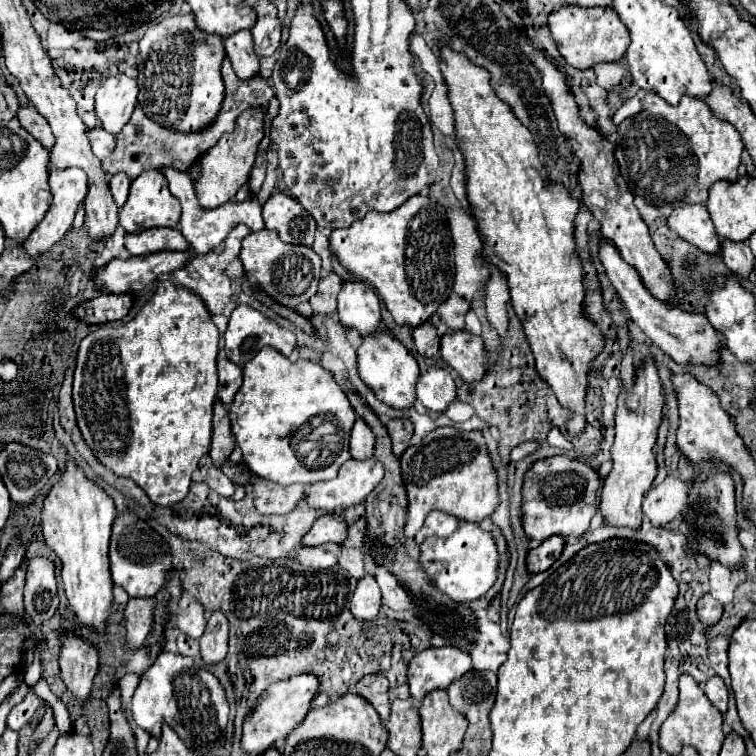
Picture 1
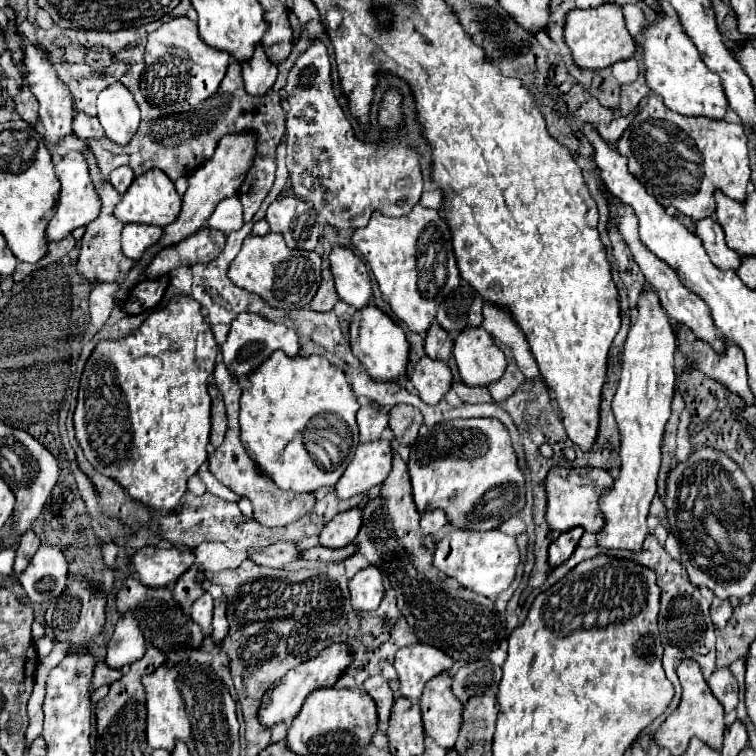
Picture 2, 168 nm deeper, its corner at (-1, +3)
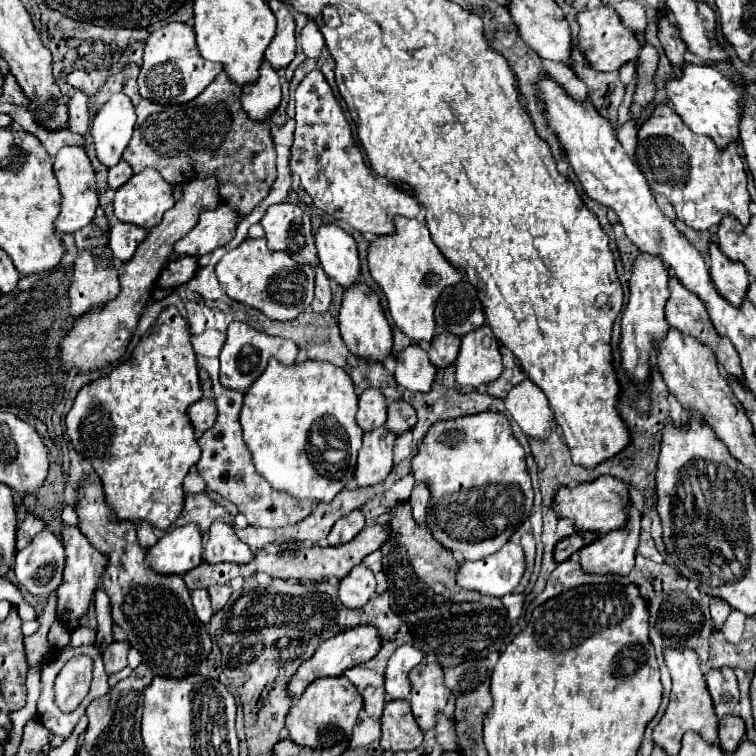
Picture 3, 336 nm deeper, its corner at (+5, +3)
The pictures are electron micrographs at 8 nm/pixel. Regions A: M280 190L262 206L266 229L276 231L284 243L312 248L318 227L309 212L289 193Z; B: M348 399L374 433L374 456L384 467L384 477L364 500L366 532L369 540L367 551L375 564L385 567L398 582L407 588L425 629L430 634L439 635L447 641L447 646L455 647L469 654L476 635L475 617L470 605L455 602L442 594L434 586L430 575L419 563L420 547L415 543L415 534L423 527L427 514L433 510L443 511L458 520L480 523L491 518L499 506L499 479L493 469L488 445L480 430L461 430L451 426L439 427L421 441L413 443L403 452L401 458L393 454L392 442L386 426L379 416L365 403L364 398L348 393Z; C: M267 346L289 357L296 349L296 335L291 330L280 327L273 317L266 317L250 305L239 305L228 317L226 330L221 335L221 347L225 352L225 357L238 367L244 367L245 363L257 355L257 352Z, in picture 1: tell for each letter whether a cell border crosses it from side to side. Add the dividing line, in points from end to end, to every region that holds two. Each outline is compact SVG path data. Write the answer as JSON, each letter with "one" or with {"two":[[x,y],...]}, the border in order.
{"A":"one","B":{"two":[[400,458],[401,477],[407,497],[403,533],[407,537],[412,538]]},"C":"one"}

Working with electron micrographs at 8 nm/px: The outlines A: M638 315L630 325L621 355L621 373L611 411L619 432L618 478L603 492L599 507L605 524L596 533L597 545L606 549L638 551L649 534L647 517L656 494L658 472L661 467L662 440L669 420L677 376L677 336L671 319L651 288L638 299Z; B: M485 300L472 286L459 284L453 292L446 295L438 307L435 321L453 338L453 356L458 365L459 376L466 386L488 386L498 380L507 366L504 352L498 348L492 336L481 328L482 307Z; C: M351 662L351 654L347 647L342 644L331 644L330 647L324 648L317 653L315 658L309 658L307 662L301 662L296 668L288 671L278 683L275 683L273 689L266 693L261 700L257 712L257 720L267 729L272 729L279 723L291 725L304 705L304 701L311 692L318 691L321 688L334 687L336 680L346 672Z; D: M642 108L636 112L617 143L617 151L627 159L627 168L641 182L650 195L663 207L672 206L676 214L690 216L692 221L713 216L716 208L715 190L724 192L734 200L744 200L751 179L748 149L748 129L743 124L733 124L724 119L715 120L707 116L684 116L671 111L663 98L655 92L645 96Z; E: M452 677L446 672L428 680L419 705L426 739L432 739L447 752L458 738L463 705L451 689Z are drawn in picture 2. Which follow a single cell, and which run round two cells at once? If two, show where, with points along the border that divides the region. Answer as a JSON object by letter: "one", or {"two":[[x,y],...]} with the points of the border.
{"A":"one","B":{"two":[[480,327],[464,327],[454,338]]},"C":"one","D":"one","E":"one"}

